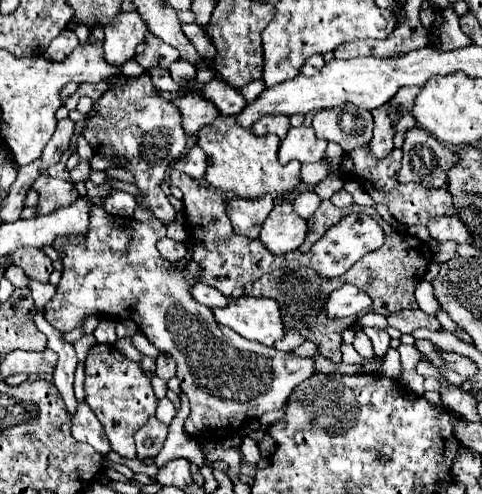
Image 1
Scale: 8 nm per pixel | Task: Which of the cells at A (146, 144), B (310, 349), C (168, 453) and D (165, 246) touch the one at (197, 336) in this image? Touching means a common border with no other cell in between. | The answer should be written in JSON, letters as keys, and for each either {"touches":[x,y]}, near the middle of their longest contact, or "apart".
{"A":{"touches":[160,220]},"B":{"touches":[300,355]},"C":{"touches":[186,417]},"D":{"touches":[159,251]}}

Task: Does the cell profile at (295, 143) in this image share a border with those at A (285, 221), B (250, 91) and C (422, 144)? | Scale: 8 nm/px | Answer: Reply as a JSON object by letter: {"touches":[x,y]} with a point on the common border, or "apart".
{"A":"apart","B":"apart","C":"apart"}

